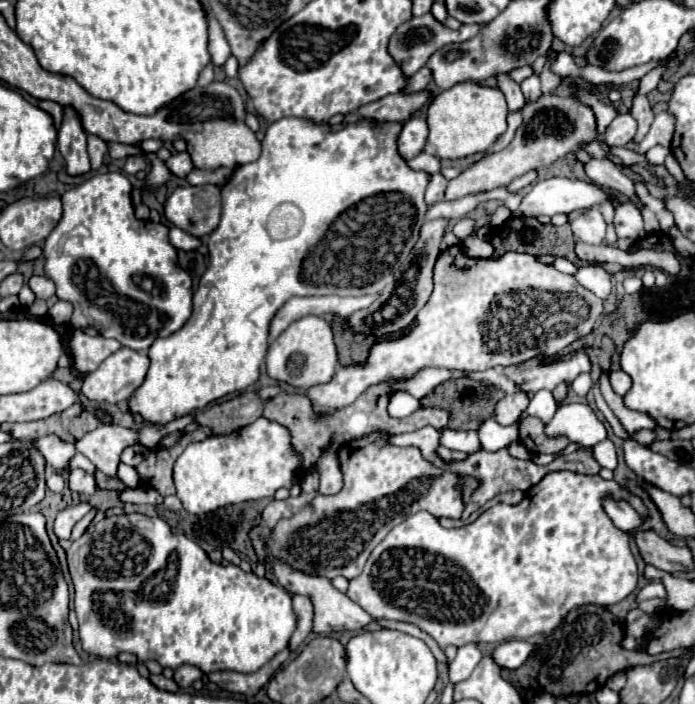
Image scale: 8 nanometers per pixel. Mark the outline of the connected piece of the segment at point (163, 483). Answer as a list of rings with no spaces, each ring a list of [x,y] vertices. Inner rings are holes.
[[[197,429],[193,433],[187,433],[179,445],[165,449],[165,447],[155,447],[151,449],[151,455],[137,465],[137,473],[141,477],[141,483],[147,487],[157,489],[161,495],[175,495],[175,483],[173,483],[173,463],[181,455],[181,451],[191,443],[191,441],[201,441],[205,437],[213,435],[211,429]]]

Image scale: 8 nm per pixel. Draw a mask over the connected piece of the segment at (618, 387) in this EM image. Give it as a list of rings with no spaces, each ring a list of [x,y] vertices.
[[[609,371],[609,381],[611,381],[613,391],[619,395],[625,395],[627,389],[631,387],[631,377],[623,371]]]

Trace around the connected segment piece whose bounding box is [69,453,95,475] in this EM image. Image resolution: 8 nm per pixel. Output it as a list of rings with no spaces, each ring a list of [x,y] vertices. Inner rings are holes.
[[[75,453],[75,457],[69,461],[69,469],[75,469],[75,467],[79,467],[79,469],[85,469],[87,473],[95,473],[95,465],[85,457],[85,455],[81,455],[81,453]]]

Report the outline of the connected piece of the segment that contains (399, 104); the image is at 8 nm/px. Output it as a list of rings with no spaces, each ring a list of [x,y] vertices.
[[[395,93],[389,97],[383,97],[381,101],[373,101],[369,105],[361,105],[359,117],[363,119],[375,119],[375,121],[407,121],[409,115],[415,109],[421,109],[429,101],[429,93],[413,93],[413,95],[403,95]]]

